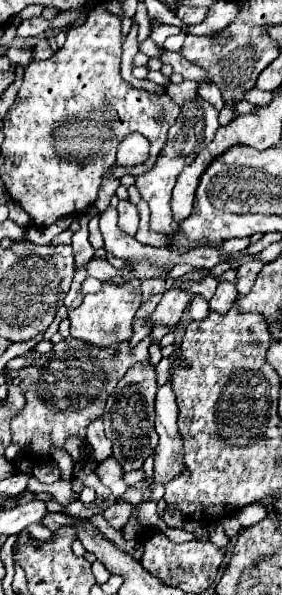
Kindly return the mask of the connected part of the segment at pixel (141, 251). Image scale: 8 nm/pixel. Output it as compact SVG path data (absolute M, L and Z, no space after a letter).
M107 207L105 211L99 213L99 229L105 239L105 249L111 251L117 259L123 259L123 261L147 259L151 263L161 263L161 265L183 263L183 253L143 245L135 237L129 237L123 231L119 231L115 207Z

